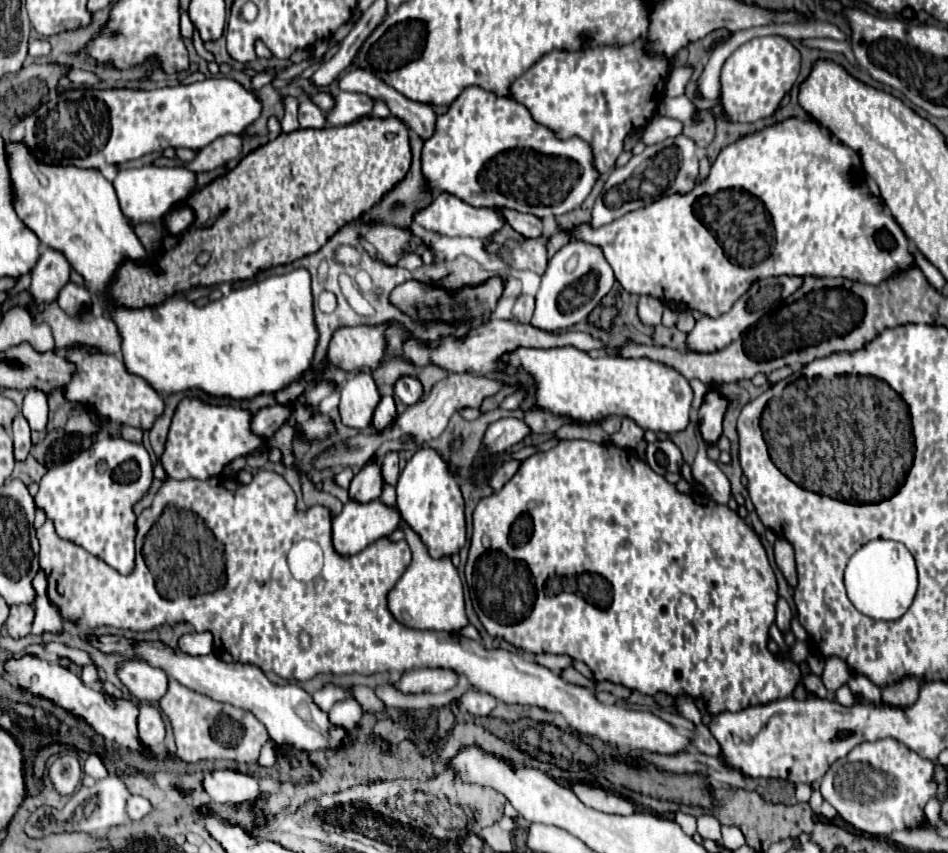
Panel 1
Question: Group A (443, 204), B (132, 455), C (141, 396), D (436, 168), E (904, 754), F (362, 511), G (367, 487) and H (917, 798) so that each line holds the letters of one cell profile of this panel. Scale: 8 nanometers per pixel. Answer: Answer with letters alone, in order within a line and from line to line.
A
B
C
D
E H
F
G

